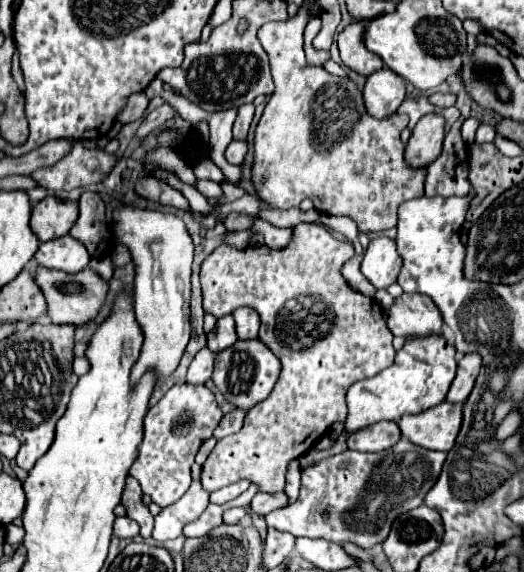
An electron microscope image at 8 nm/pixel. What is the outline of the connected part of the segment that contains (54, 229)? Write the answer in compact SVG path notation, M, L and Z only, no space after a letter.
M46 196L40 200L30 218L30 228L40 238L40 242L66 236L78 220L78 202L60 200L56 196Z

